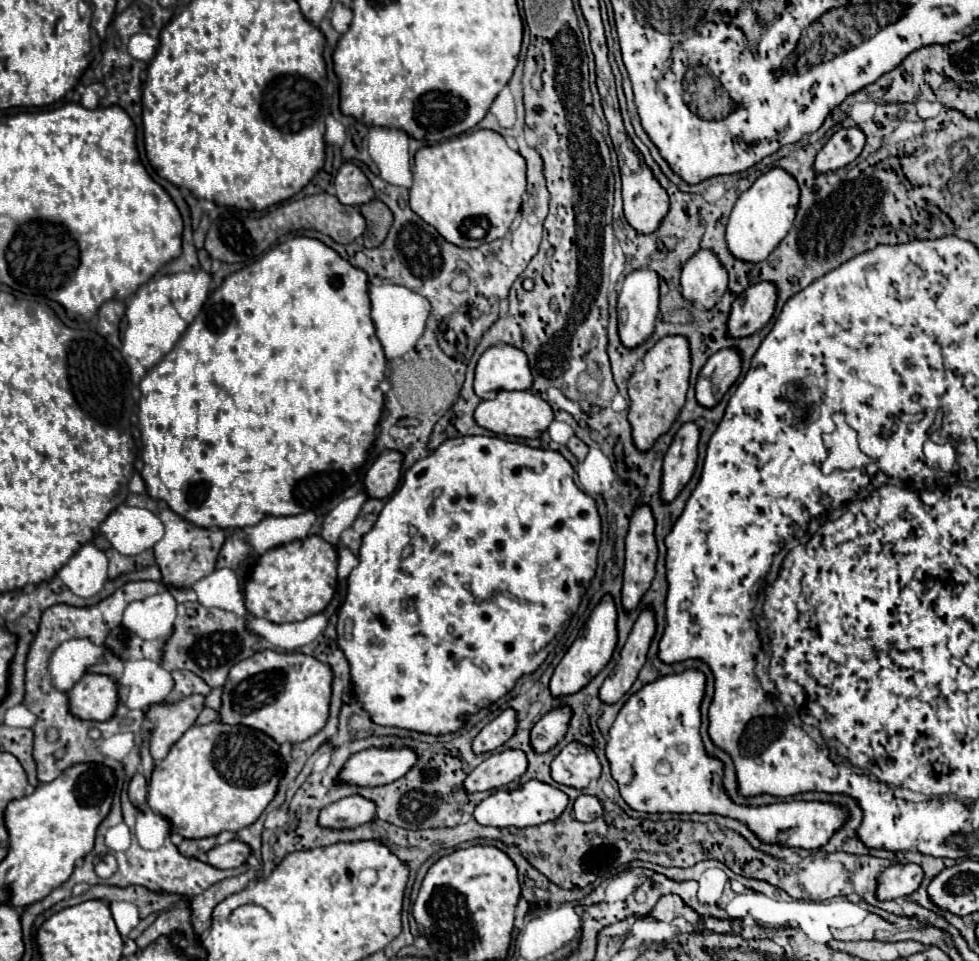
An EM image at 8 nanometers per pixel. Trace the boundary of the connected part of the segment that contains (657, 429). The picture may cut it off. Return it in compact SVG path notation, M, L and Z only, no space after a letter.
M666 336L656 342L656 346L644 356L642 366L628 380L628 422L632 426L632 440L640 452L648 452L654 442L670 430L680 408L686 400L690 378L690 350L682 336Z

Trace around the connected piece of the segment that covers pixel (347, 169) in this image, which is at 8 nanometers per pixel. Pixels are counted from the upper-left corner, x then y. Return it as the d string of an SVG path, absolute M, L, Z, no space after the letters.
M346 162L340 166L340 170L334 178L336 198L340 200L340 204L360 206L374 198L374 190L364 174L362 174L362 184L360 184L360 174L362 174L362 170L352 162Z

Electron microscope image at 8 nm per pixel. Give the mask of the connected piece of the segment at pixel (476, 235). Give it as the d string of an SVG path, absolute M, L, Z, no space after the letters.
M478 130L466 136L452 138L436 146L424 146L414 158L414 184L410 188L410 208L430 226L434 226L444 240L460 248L478 248L486 242L502 238L514 222L522 196L526 192L526 162L510 150L504 138L492 130Z

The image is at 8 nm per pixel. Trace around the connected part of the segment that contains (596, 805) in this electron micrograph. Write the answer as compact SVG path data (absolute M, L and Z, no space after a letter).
M578 796L574 802L574 818L578 822L592 822L602 816L602 806L594 796Z

